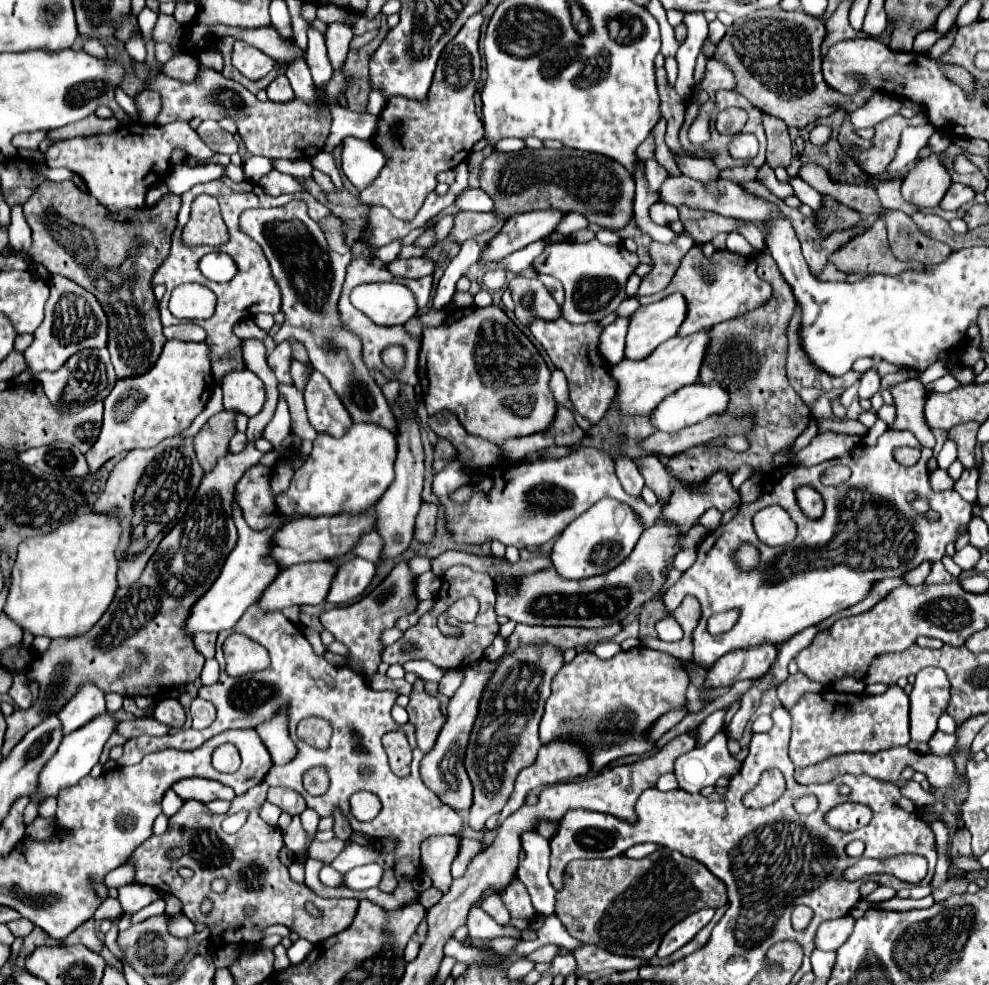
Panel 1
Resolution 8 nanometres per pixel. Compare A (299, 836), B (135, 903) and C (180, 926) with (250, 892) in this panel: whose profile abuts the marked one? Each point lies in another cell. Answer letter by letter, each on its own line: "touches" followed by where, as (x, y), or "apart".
A: touches (282, 837)
B: touches (149, 886)
C: touches (188, 918)

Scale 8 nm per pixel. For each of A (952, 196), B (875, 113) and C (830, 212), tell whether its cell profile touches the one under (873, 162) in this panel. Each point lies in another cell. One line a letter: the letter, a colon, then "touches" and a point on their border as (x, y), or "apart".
A: apart
B: touches (886, 118)
C: apart

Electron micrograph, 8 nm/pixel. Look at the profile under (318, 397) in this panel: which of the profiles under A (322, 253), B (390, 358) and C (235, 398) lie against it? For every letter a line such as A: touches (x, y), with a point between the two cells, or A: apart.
A: touches (336, 393)
B: apart
C: apart

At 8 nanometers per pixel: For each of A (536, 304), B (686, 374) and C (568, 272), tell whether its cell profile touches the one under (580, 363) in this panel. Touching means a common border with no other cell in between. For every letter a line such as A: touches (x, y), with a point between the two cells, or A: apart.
A: touches (542, 319)
B: touches (612, 379)
C: touches (575, 323)

